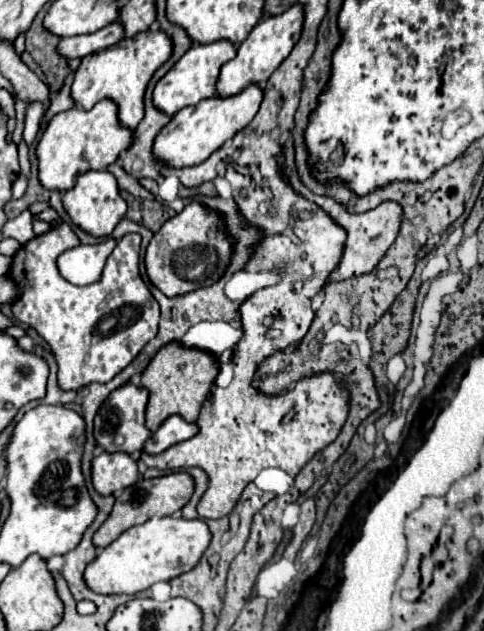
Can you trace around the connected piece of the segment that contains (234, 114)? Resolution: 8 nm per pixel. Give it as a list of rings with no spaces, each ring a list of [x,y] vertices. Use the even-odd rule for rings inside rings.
[[[251,84],[235,96],[229,96],[229,98],[213,96],[207,100],[201,100],[195,106],[187,106],[179,110],[169,120],[169,124],[163,126],[161,132],[155,136],[153,150],[151,150],[153,158],[171,168],[197,166],[205,162],[217,148],[221,148],[227,140],[231,140],[241,128],[245,128],[253,120],[259,104],[261,104],[261,88]]]

